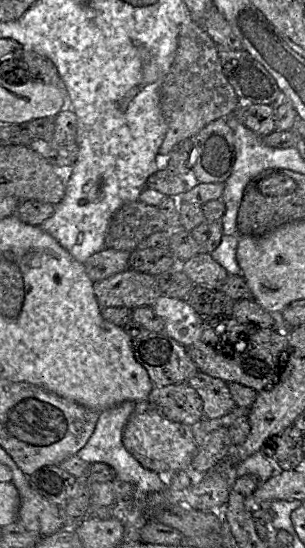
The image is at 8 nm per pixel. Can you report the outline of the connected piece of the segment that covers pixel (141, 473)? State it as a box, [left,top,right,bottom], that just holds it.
[75,401,167,493]

